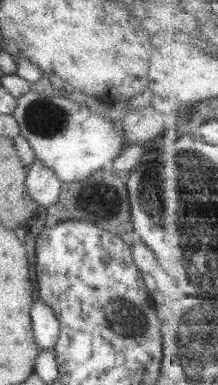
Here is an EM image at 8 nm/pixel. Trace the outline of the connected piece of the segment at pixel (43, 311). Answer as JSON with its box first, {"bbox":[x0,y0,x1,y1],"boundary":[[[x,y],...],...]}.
{"bbox":[30,300,59,351],"boundary":[[[36,300],[30,308],[30,326],[33,334],[33,343],[40,351],[51,350],[55,345],[59,333],[59,324],[51,308]]]}

